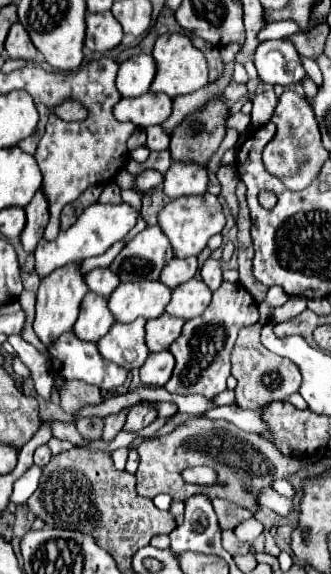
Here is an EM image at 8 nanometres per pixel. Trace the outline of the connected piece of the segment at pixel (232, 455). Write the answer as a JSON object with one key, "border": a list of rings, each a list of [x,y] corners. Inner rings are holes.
{"border":[[[191,417],[175,431],[165,437],[145,439],[137,447],[139,451],[139,469],[137,469],[137,493],[153,499],[159,493],[169,493],[175,501],[185,501],[195,493],[203,493],[209,499],[221,497],[239,507],[249,509],[251,513],[259,511],[259,493],[265,487],[271,487],[277,479],[289,479],[301,469],[311,467],[311,459],[289,459],[283,457],[267,439],[255,433],[241,431],[229,421],[215,421],[207,417]],[[193,465],[211,465],[219,475],[219,485],[191,485],[181,479],[181,471]]]}

